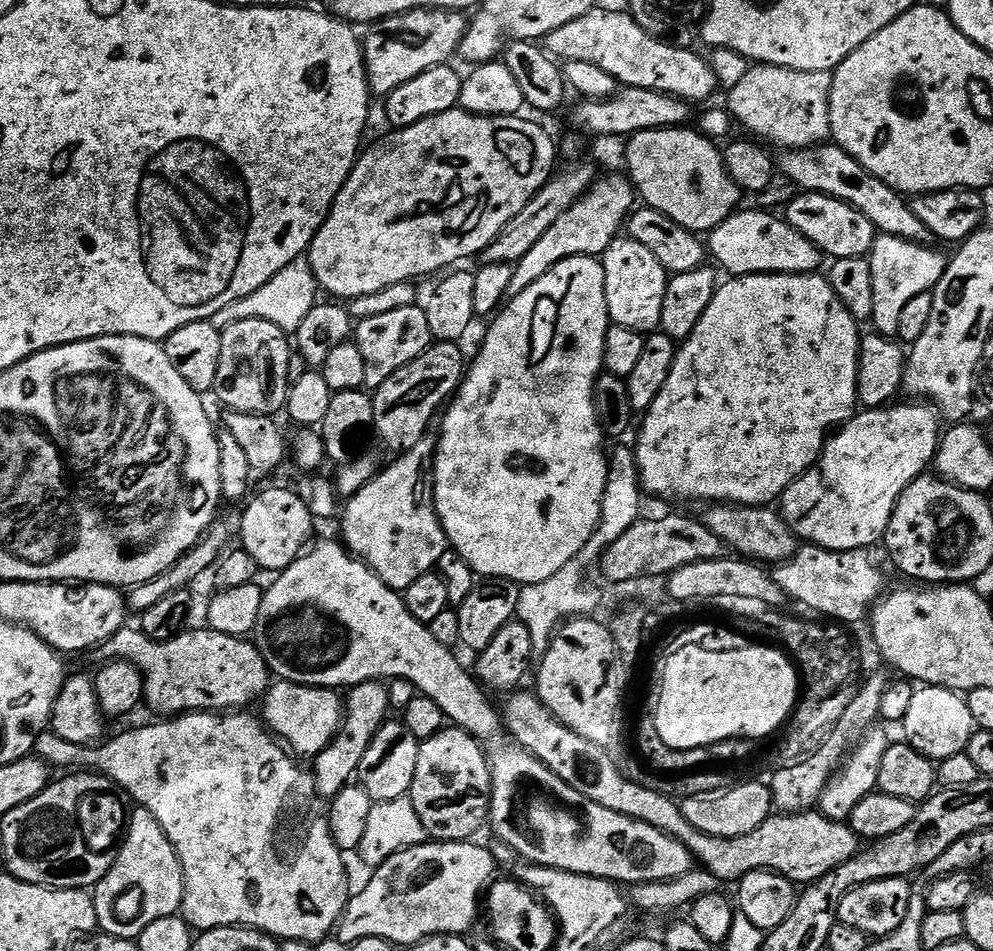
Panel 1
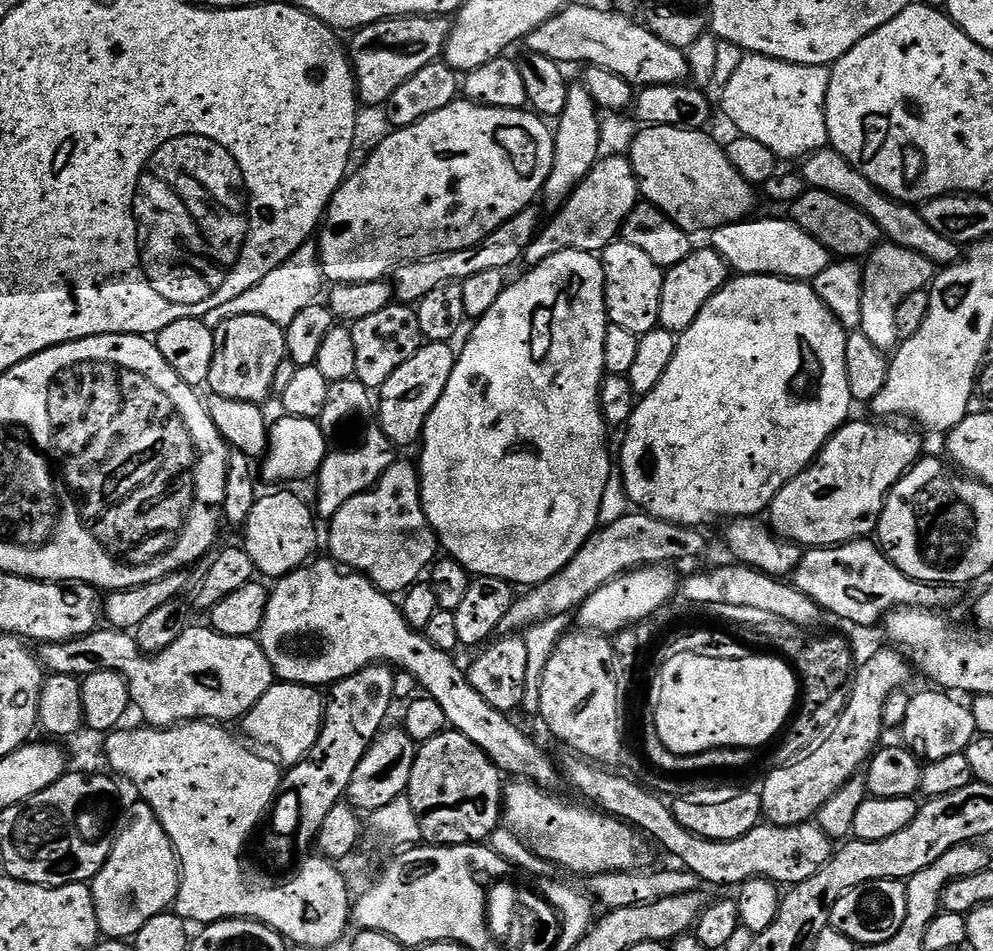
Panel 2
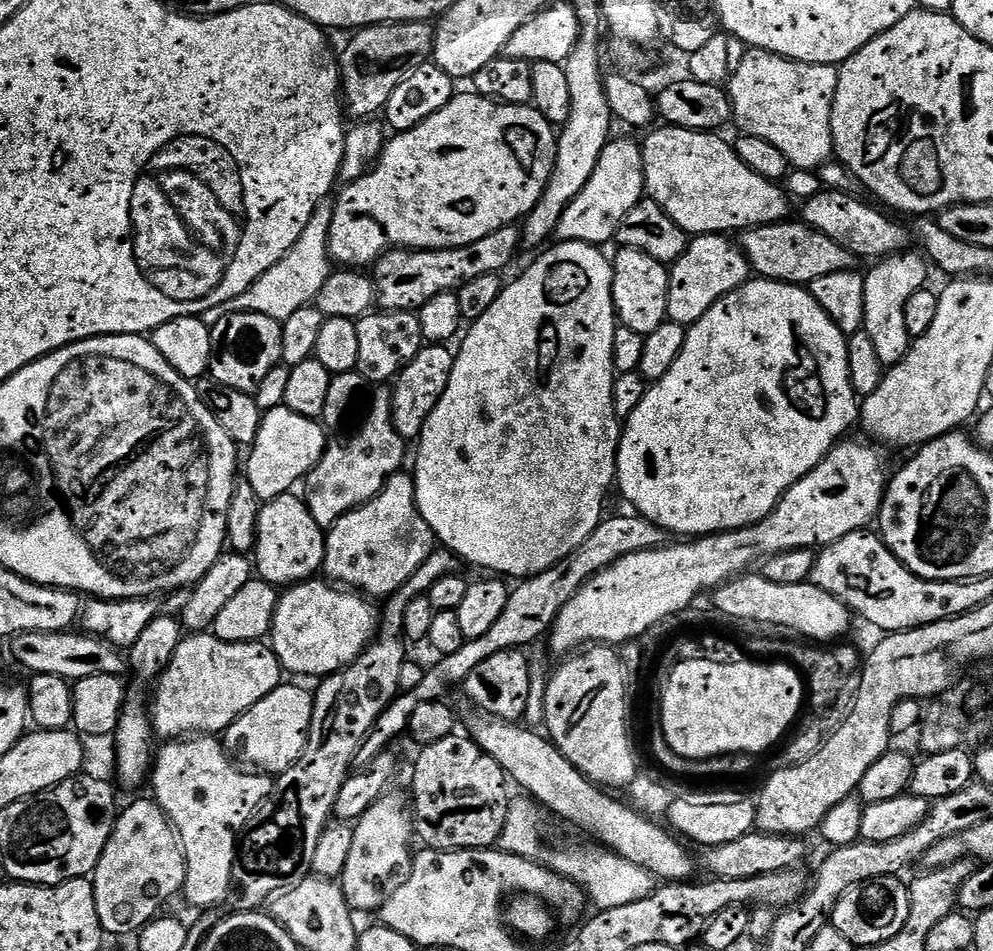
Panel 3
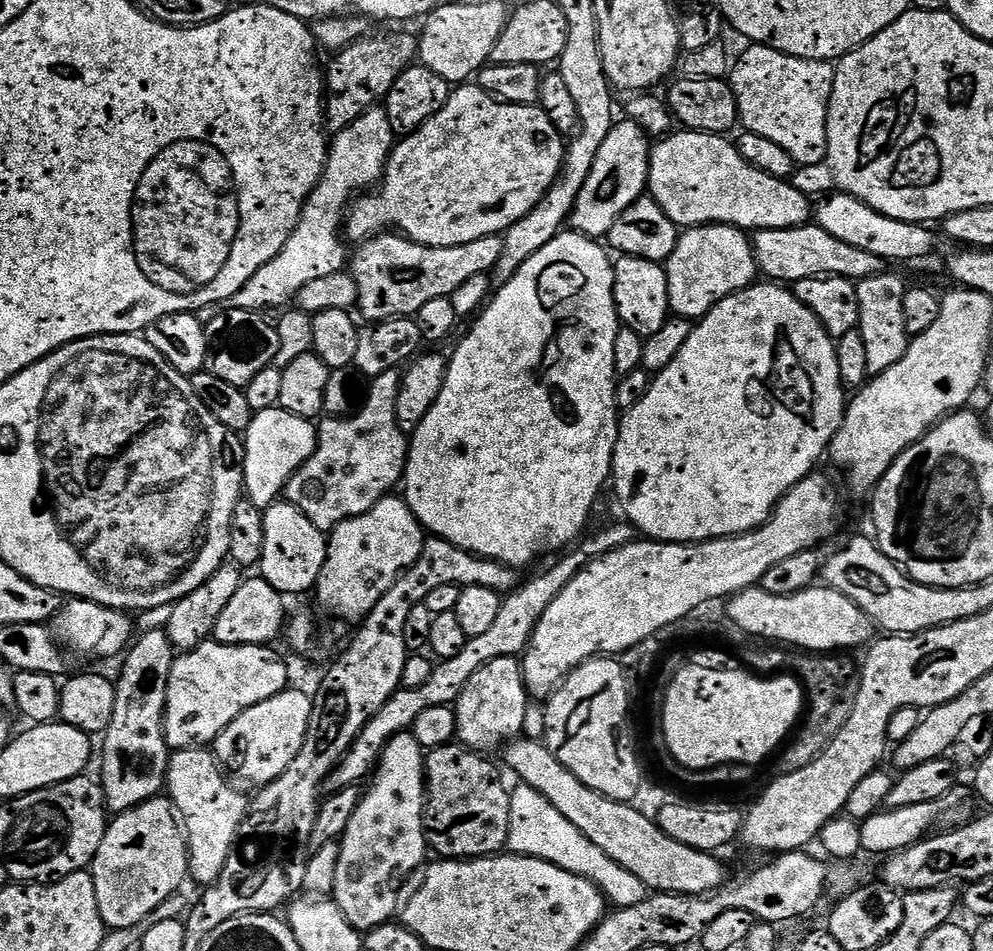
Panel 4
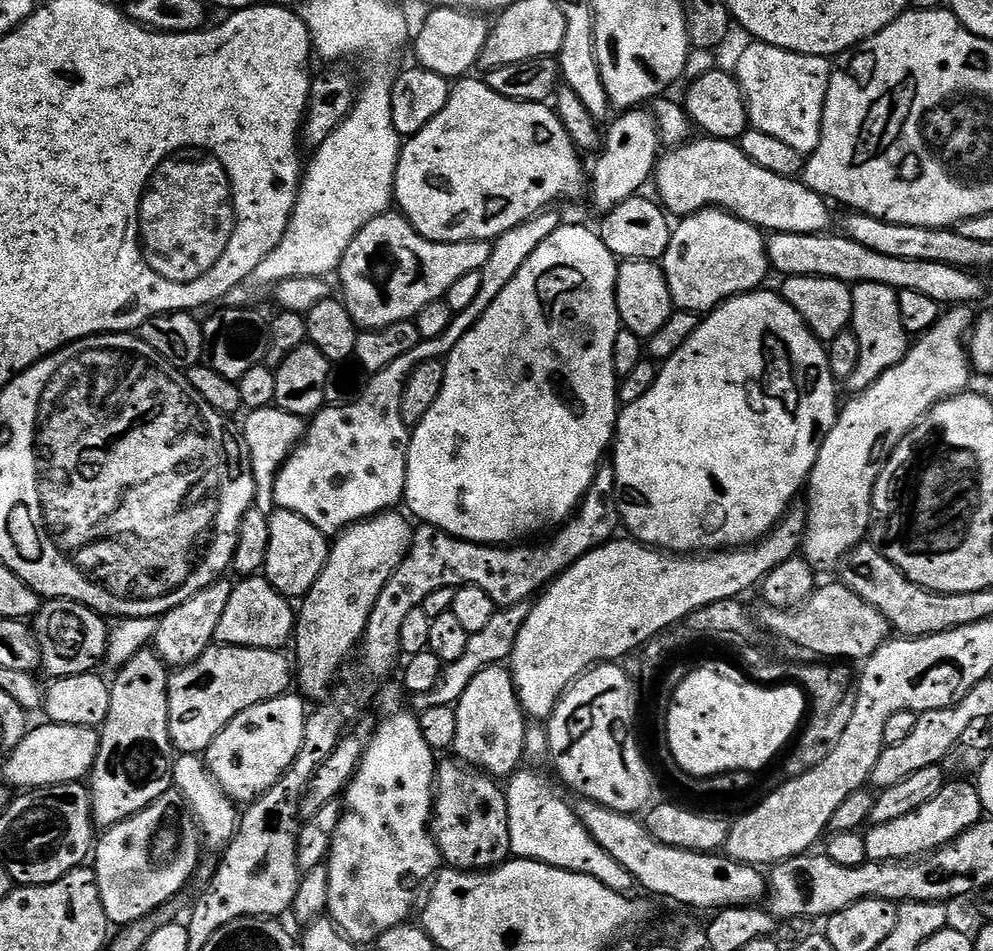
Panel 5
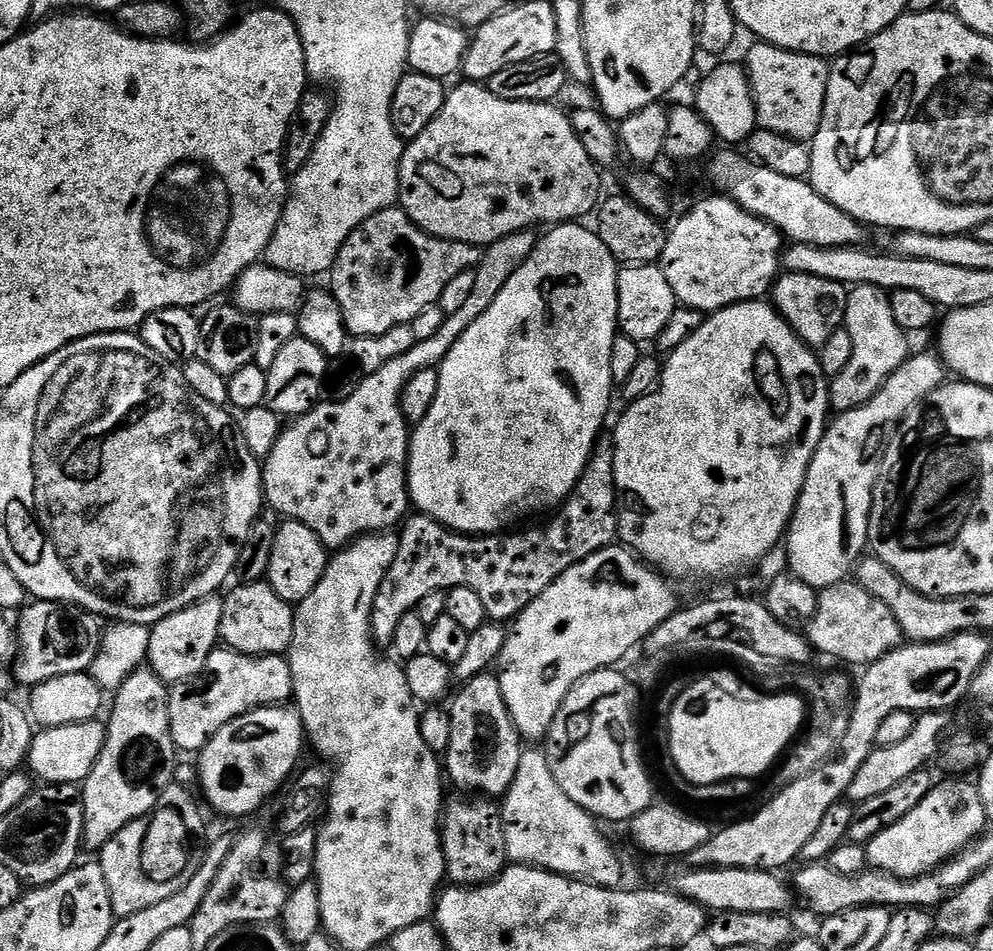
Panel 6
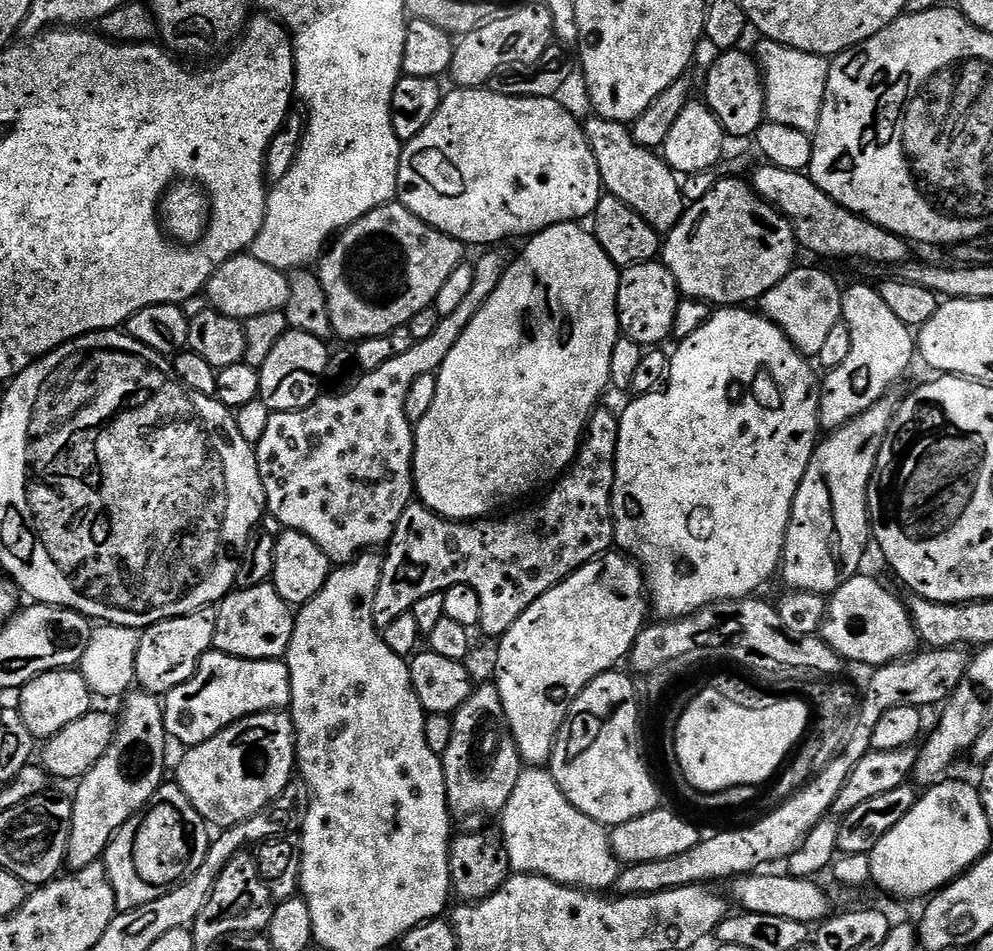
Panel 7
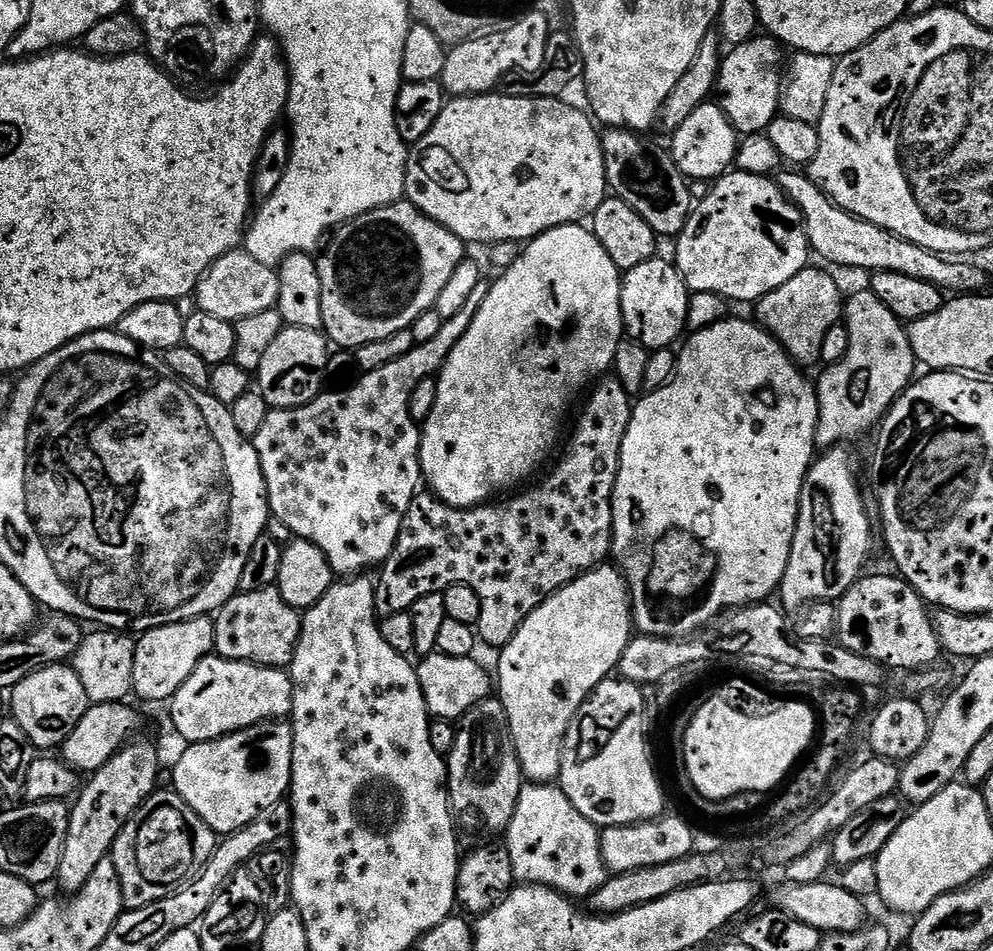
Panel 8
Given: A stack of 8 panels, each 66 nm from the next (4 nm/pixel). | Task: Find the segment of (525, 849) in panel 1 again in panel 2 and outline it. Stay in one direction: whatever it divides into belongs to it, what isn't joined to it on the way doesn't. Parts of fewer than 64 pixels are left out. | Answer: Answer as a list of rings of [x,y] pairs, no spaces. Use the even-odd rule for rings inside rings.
[[[525,778],[512,781],[505,785],[504,791],[505,827],[549,864],[562,864],[586,876],[646,870],[655,865],[655,847],[639,829],[587,805],[572,806],[533,781]]]

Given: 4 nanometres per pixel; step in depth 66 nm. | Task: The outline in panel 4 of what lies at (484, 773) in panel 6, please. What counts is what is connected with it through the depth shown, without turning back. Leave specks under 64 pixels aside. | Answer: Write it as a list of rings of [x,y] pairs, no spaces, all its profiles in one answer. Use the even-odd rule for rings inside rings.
[[[517,657],[494,658],[494,662],[486,662],[486,666],[475,672],[470,682],[466,682],[455,702],[456,740],[465,748],[481,754],[492,754],[495,748],[503,749],[521,735],[529,703],[524,669]]]

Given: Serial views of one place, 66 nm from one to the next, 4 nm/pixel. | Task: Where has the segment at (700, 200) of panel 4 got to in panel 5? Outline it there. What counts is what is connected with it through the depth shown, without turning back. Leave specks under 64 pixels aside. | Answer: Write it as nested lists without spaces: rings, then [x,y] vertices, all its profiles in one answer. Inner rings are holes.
[[[693,138],[678,148],[665,151],[656,161],[655,184],[660,191],[659,203],[676,218],[693,216],[704,208],[721,208],[723,212],[742,218],[768,234],[777,232],[818,234],[827,233],[831,229],[828,228],[832,224],[832,216],[828,213],[830,204],[825,197],[810,190],[799,179],[782,178],[782,174],[770,174],[770,170],[762,170],[762,166],[754,166],[754,162],[750,162],[750,158],[742,154],[739,143],[730,140]]]

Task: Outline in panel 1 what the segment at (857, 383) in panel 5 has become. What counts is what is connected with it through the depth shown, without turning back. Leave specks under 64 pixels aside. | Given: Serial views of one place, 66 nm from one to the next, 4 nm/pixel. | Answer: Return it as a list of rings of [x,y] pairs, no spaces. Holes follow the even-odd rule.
[[[877,235],[868,253],[870,274],[874,281],[874,310],[871,327],[882,336],[896,336],[898,321],[902,318],[902,309],[914,294],[922,294],[933,288],[948,269],[949,257],[943,256],[938,249],[928,244],[915,244],[913,240],[894,236]]]

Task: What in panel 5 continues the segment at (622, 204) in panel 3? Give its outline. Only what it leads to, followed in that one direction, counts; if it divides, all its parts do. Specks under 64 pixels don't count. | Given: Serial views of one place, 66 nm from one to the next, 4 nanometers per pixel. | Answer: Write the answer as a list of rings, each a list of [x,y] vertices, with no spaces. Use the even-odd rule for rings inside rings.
[[[636,108],[633,112],[624,112],[603,133],[600,157],[596,160],[596,169],[590,172],[590,196],[592,204],[600,214],[610,211],[614,206],[626,202],[626,198],[637,195],[644,183],[653,179],[656,161],[662,155],[662,145],[656,119],[651,111]]]

